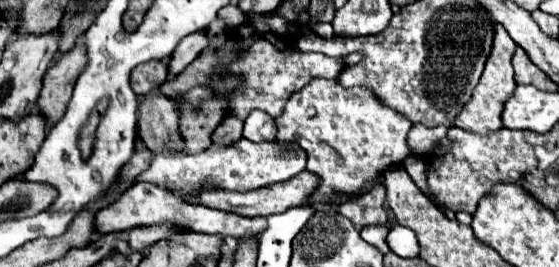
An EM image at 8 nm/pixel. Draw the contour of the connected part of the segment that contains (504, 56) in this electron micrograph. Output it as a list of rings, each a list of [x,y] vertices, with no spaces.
[[[495,24],[495,40],[493,40],[491,56],[485,64],[485,70],[481,74],[479,84],[473,90],[471,100],[465,104],[461,114],[453,120],[455,128],[463,128],[463,130],[469,130],[469,132],[475,132],[475,134],[491,134],[491,132],[497,132],[497,130],[503,128],[501,126],[503,104],[513,94],[513,90],[517,86],[515,80],[513,80],[513,66],[511,66],[511,58],[515,54],[515,48],[517,48],[517,44],[510,38],[505,28]]]

